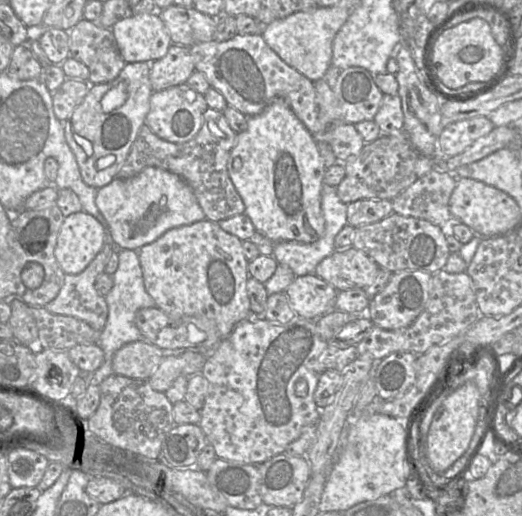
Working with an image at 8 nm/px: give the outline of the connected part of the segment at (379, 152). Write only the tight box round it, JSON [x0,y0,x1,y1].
[336,131,438,204]

